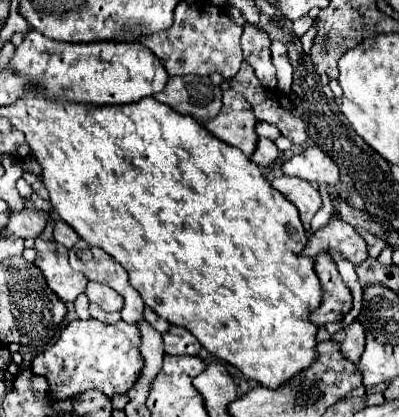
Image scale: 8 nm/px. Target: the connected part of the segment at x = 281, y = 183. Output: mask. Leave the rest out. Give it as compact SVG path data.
M279 177L271 183L281 195L285 195L299 211L303 227L309 229L309 223L313 219L313 215L321 209L321 195L319 191L305 179L297 179L297 177Z

